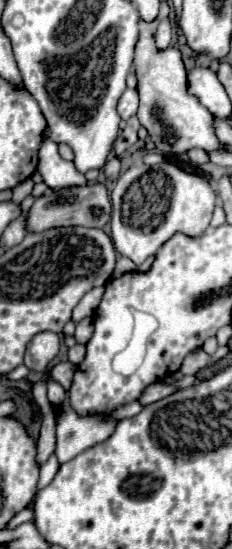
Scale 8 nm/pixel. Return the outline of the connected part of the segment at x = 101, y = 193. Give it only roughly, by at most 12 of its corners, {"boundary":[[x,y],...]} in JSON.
{"boundary":[[106,186],[48,188],[26,212],[26,230],[104,228]]}

